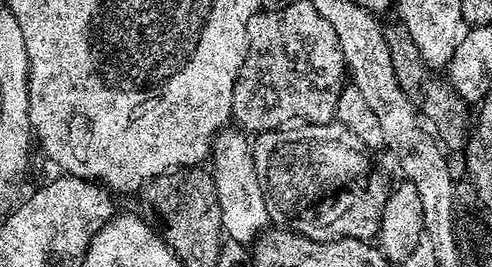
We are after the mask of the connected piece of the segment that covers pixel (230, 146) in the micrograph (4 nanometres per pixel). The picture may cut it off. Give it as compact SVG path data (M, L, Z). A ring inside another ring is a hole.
M221 131L212 141L210 171L213 179L216 180L217 199L225 235L242 244L249 245L269 225L269 205L252 161L252 148L249 141L247 144L238 133L228 131Z

